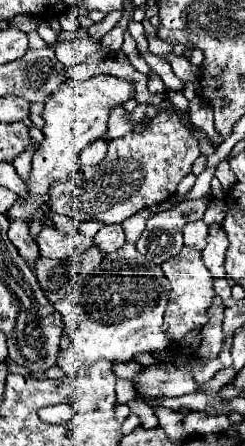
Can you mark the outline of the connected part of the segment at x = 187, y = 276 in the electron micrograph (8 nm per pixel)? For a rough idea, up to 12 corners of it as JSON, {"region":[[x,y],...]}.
{"region":[[201,252],[161,264],[171,282],[165,332],[181,340],[207,324],[215,296]]}

